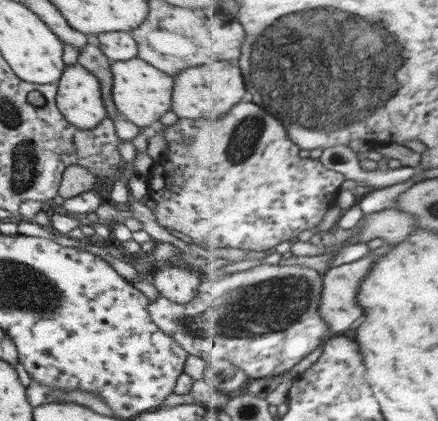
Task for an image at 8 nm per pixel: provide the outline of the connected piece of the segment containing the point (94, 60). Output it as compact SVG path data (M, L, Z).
M93 38L79 52L77 64L81 64L87 72L91 72L97 80L99 80L99 88L101 88L102 100L106 112L106 118L113 120L119 116L117 109L111 101L111 71L109 60L99 51L97 41Z

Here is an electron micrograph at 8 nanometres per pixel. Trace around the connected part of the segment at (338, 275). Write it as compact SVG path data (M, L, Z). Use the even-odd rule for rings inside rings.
M368 254L356 261L338 265L327 270L323 280L321 315L323 315L323 319L331 327L330 336L350 334L356 327L357 322L360 323L365 319L365 309L363 309L358 301L359 290L361 290L362 284L365 282L367 274L375 266L377 259L378 257L375 254Z

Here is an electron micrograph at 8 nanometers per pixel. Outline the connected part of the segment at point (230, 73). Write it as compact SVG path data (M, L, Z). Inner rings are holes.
M223 62L223 64L205 64L197 68L187 68L173 78L173 96L171 96L171 112L178 119L197 120L199 118L221 119L233 106L237 106L245 98L245 78L241 74L239 64Z

